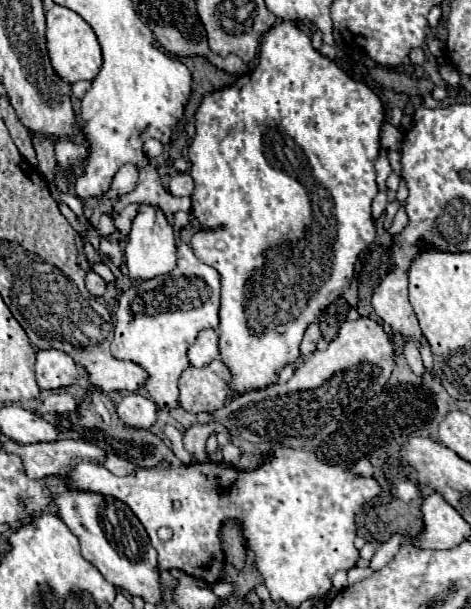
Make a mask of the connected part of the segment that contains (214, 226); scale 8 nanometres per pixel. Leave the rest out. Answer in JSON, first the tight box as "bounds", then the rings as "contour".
{"bounds":[189,22,385,394],"contour":[[[279,22],[275,24],[263,38],[261,54],[259,54],[259,66],[253,72],[247,72],[237,78],[233,86],[227,86],[223,90],[215,90],[207,94],[195,114],[195,128],[197,134],[189,148],[189,160],[191,160],[191,176],[195,180],[195,192],[191,196],[193,202],[193,216],[199,220],[199,224],[207,230],[199,230],[191,238],[191,248],[195,250],[195,256],[213,266],[221,274],[221,310],[219,310],[219,348],[221,348],[221,360],[231,370],[231,390],[235,394],[267,388],[275,384],[277,372],[283,370],[287,364],[295,364],[299,360],[299,344],[303,340],[303,334],[311,322],[315,322],[321,312],[341,296],[345,288],[349,288],[353,280],[353,266],[357,262],[357,256],[363,248],[367,248],[375,238],[375,226],[371,222],[371,202],[377,194],[375,184],[375,160],[379,156],[379,134],[381,126],[385,122],[383,104],[377,98],[373,90],[369,90],[365,84],[355,82],[349,78],[333,60],[319,54],[305,32],[301,32],[293,22]]]}

